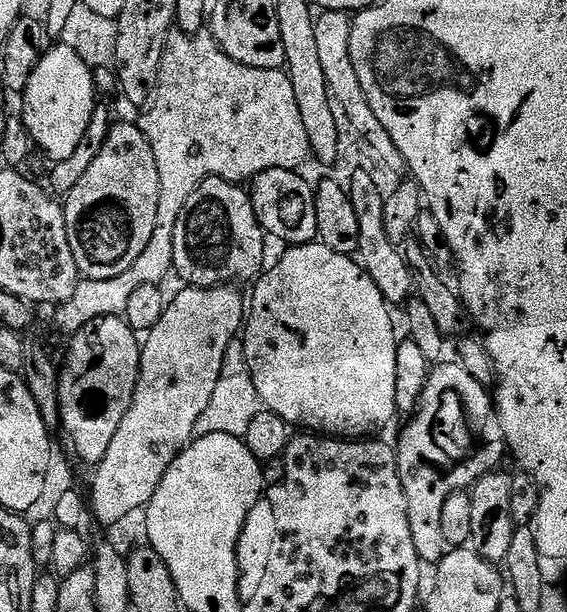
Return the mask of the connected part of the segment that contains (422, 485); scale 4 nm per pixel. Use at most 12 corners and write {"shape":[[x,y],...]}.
{"shape":[[438,363],[396,441],[419,561],[507,456],[491,390]]}

